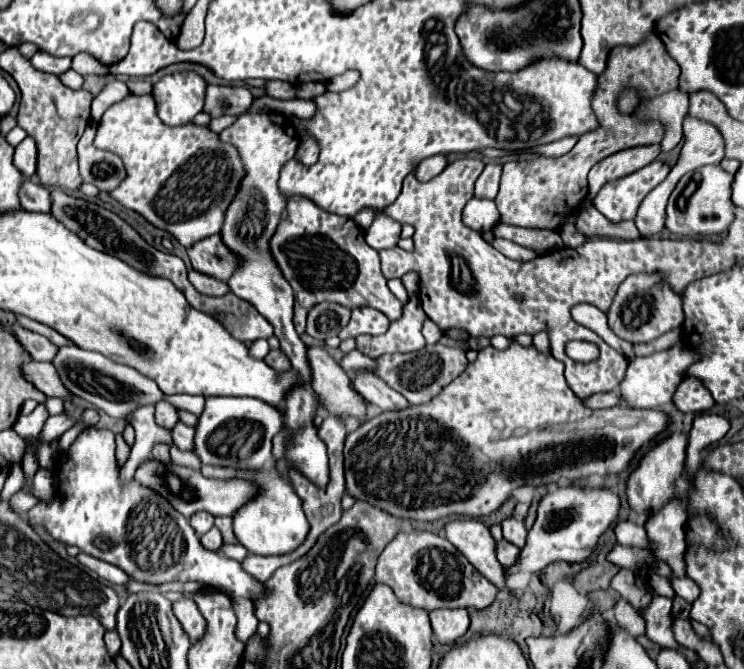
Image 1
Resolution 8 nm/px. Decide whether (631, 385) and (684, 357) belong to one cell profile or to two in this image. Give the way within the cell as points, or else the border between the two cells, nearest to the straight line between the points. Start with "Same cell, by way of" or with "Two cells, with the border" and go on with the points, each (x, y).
Same cell, by way of (651, 385), (661, 374)

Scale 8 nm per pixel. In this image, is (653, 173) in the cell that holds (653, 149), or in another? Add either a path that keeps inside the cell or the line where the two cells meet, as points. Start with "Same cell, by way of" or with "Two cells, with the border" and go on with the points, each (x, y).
Two cells, with the border (592, 204), (604, 184), (610, 183), (612, 180), (622, 179), (624, 176), (637, 172), (640, 168), (650, 164), (650, 162), (659, 159)

